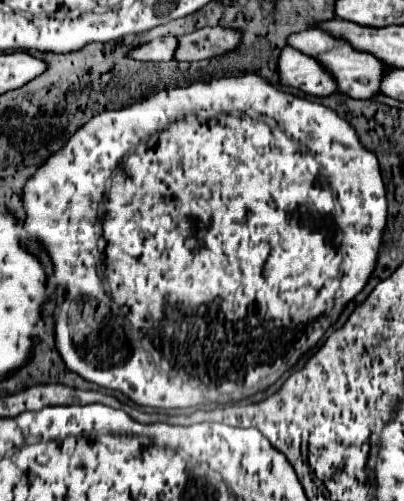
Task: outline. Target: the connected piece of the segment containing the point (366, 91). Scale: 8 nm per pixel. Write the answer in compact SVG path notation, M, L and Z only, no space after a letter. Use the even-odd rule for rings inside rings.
M313 28L313 30L291 34L287 40L287 46L297 48L299 52L305 52L307 56L317 56L317 60L321 60L321 64L325 64L325 68L333 72L333 80L337 80L337 92L341 94L347 94L351 98L371 98L373 94L379 92L379 80L381 80L381 74L387 70L387 66L371 54L353 50L347 42L335 40L323 30Z

